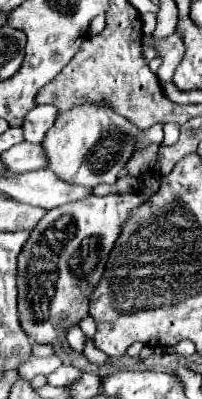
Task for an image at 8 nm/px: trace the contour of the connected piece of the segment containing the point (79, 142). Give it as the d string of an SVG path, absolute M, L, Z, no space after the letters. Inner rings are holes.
M97 104L75 106L69 112L57 116L55 124L45 134L41 146L47 156L47 168L59 178L71 184L93 188L97 184L115 184L117 172L127 164L135 148L145 148L147 144L163 142L163 126L155 124L145 134L123 116L109 108L99 108Z

